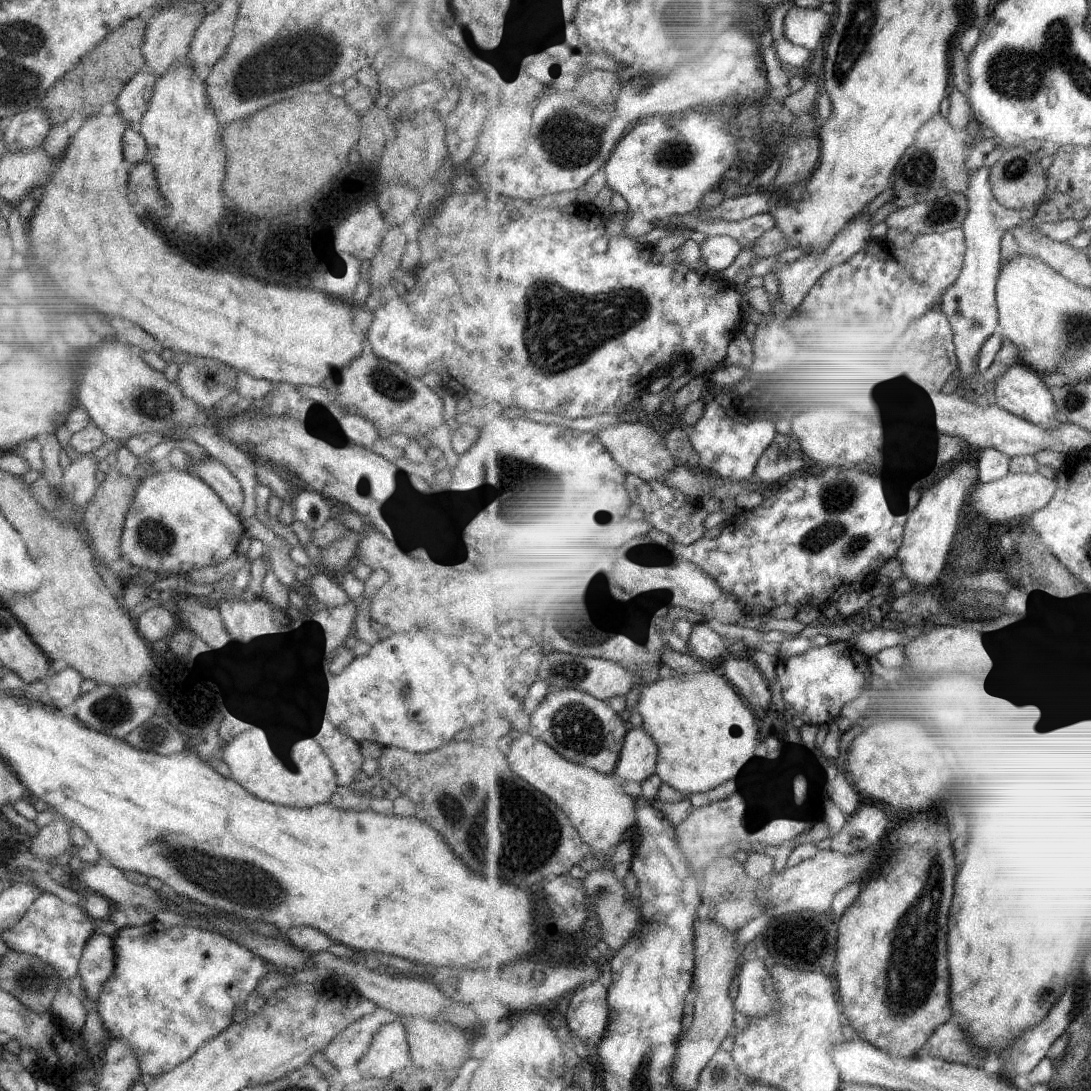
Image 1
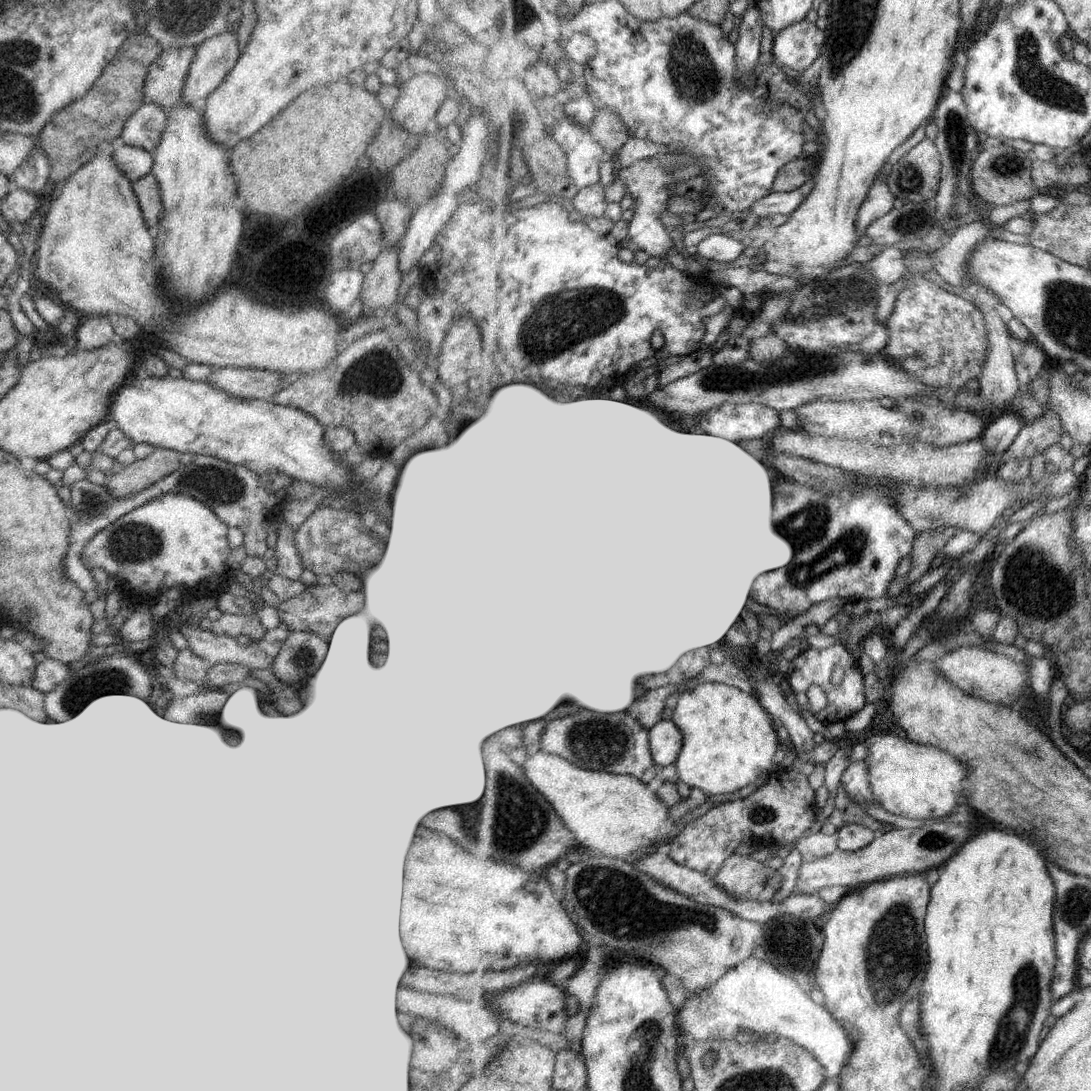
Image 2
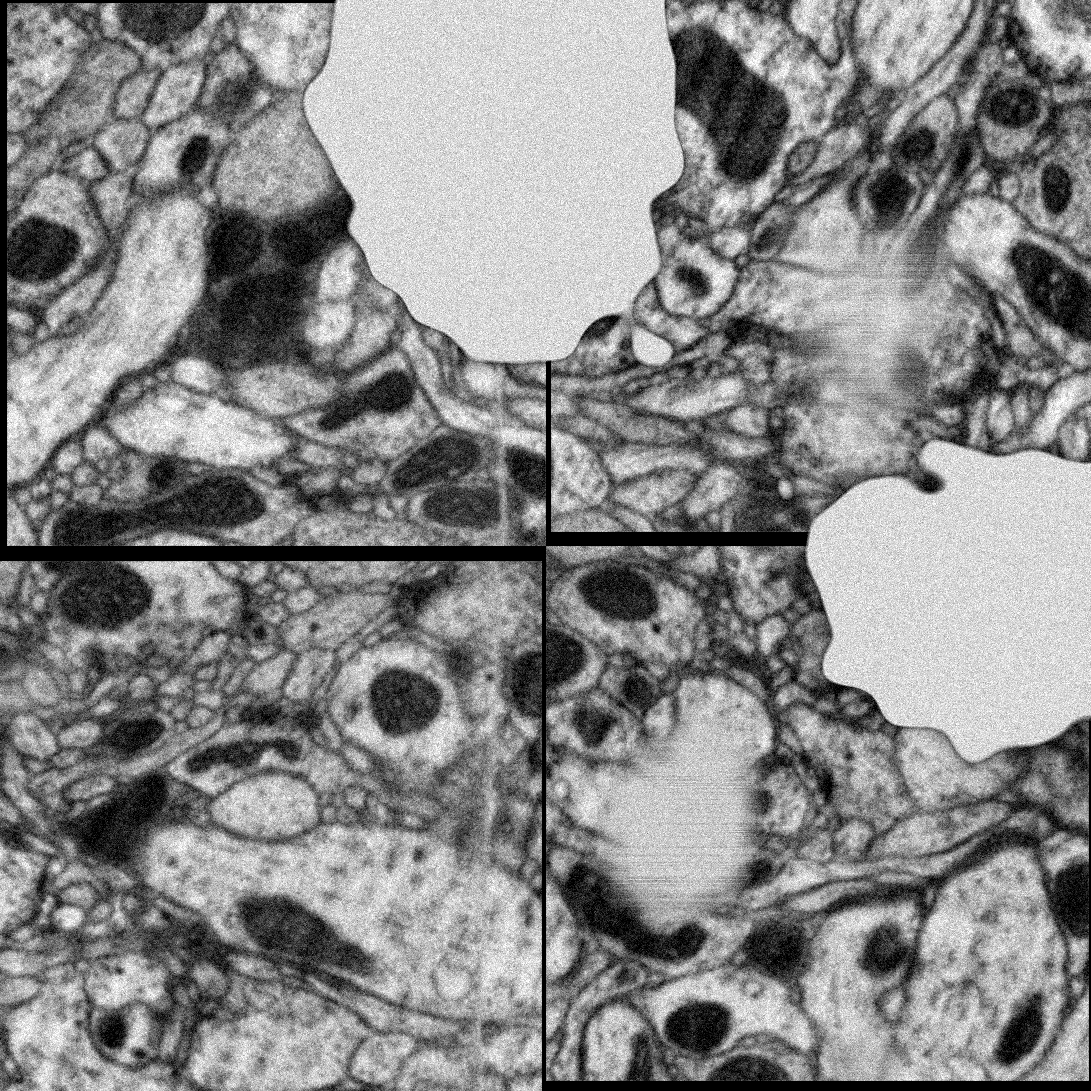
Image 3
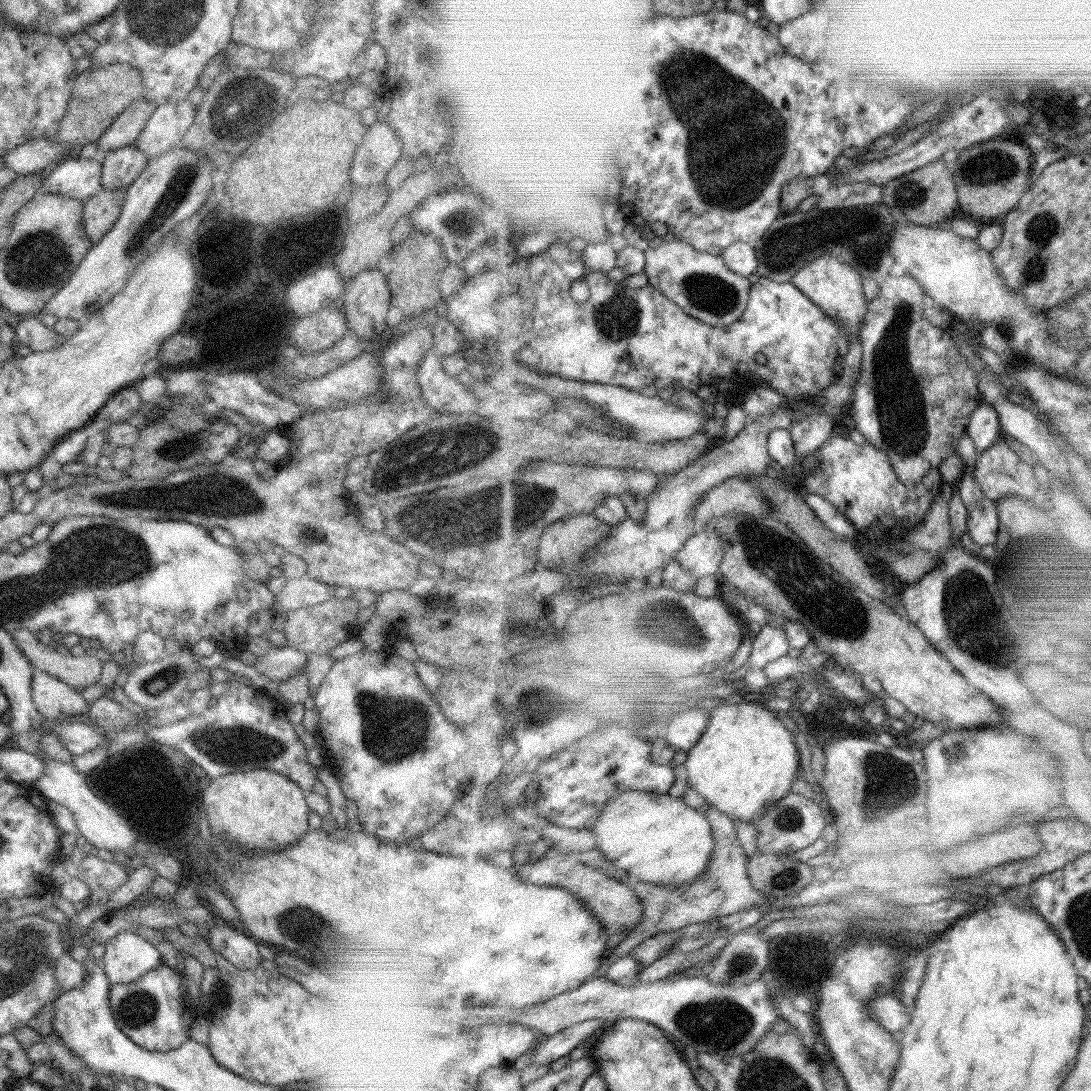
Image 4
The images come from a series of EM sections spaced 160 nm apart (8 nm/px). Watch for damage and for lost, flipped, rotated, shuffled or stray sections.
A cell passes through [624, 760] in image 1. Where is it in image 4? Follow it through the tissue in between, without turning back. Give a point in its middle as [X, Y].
[687, 728]

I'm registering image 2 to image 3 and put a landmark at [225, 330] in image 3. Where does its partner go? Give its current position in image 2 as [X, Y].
[242, 324]

